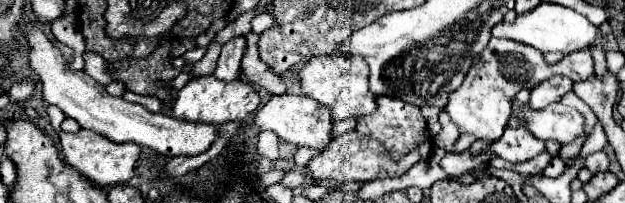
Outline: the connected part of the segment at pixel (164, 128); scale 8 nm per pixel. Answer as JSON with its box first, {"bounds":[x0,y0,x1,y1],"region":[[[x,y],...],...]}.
{"bounds":[23,23,217,157],"region":[[[37,23],[25,25],[23,35],[29,43],[29,67],[39,77],[39,83],[43,87],[43,99],[49,105],[59,107],[67,117],[75,119],[83,129],[97,131],[99,135],[105,135],[115,143],[133,141],[167,157],[205,153],[211,147],[211,143],[217,139],[217,127],[213,125],[175,119],[167,113],[153,113],[143,105],[135,105],[121,97],[109,95],[105,87],[95,79],[91,79],[85,71],[71,71],[63,53],[55,47],[55,43],[43,33],[43,29]]]}

